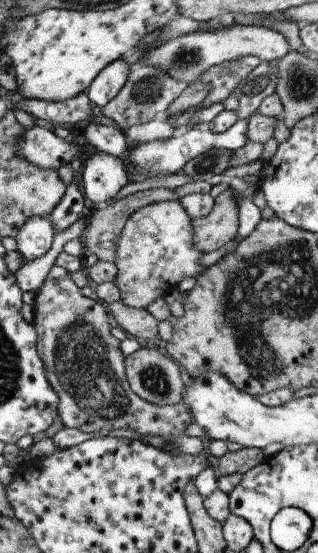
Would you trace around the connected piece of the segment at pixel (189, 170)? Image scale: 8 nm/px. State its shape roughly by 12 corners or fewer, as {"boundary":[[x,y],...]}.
{"boundary":[[212,149],[191,160],[183,172],[210,182],[227,175],[235,151]]}

